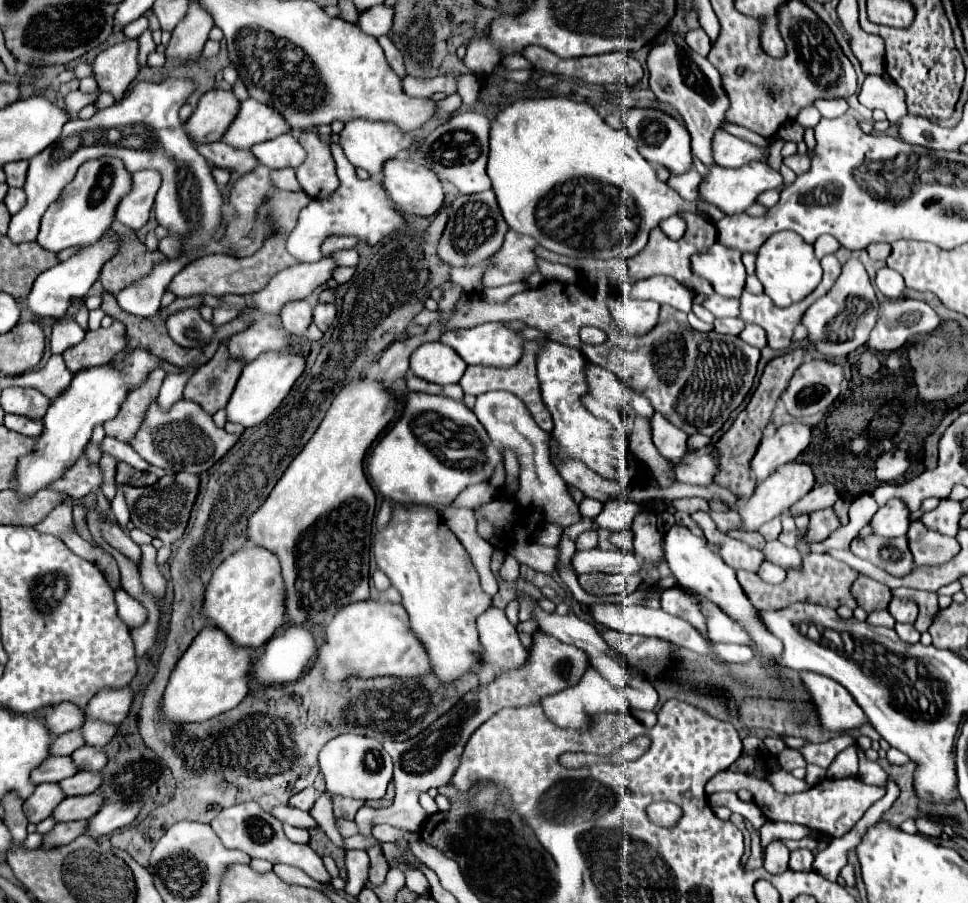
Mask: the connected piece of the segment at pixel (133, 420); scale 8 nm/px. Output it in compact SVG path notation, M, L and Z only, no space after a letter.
M158 368L148 375L143 384L129 392L124 404L120 406L116 418L112 418L104 424L104 430L108 436L122 438L122 440L134 436L134 432L138 430L138 426L142 422L142 414L144 414L146 406L152 400L157 399L165 376L166 372L162 368Z

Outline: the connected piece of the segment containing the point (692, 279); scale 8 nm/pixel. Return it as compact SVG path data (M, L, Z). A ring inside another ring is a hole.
M680 212L678 214L681 218L684 218L688 222L688 230L686 230L684 236L680 240L670 240L660 228L654 228L650 232L650 238L648 238L648 246L646 250L642 250L642 254L634 256L634 258L628 258L624 260L626 264L626 270L628 270L628 280L638 280L638 278L648 278L648 276L654 276L654 274L666 274L666 276L674 276L676 280L680 280L684 286L694 286L696 290L704 292L706 296L712 296L714 294L714 288L708 280L696 276L690 268L692 268L692 256L698 254L698 252L704 252L708 250L714 242L716 242L716 230L714 230L714 224L712 222L706 222L704 218L698 218L698 216L692 216L688 212Z

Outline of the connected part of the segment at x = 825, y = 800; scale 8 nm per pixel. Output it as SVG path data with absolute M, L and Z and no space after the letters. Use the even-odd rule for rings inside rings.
M725 771L719 772L705 786L707 795L718 791L738 792L742 789L750 790L754 794L754 802L760 806L760 810L764 812L768 820L796 822L796 824L808 826L812 830L818 830L826 836L836 836L836 838L850 832L854 824L864 816L864 812L886 794L886 788L870 786L856 776L838 778L838 780L824 778L822 782L814 784L810 790L802 794L780 794L778 790L774 790L772 782L768 782L766 778L758 778L754 774L744 774L744 772L730 772L730 774L725 774Z

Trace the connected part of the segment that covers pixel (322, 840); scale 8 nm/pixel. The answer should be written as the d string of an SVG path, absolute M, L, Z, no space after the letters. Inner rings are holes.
M316 826L314 830L310 830L310 848L318 854L318 856L332 856L334 862L338 864L338 870L340 870L340 878L346 876L346 870L344 870L344 854L342 854L342 848L334 846L330 842L330 838L324 834L324 830L320 826Z

